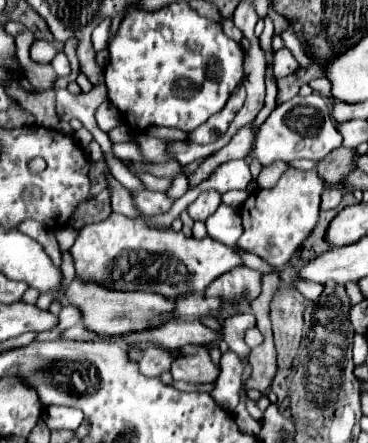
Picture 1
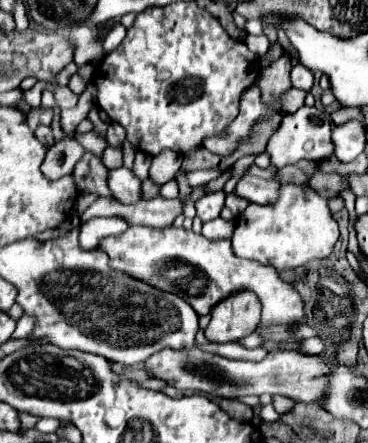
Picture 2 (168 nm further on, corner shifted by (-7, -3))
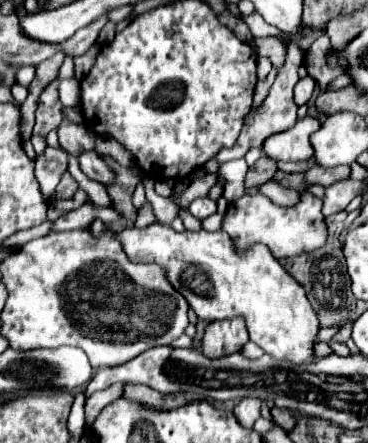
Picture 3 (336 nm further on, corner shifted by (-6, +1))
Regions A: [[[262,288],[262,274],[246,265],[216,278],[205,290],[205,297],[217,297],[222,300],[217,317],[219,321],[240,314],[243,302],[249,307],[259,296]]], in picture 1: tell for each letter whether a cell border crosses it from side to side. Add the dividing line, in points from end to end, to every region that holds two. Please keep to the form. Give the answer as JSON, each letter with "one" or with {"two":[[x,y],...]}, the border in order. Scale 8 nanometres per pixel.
{"A":"one"}

